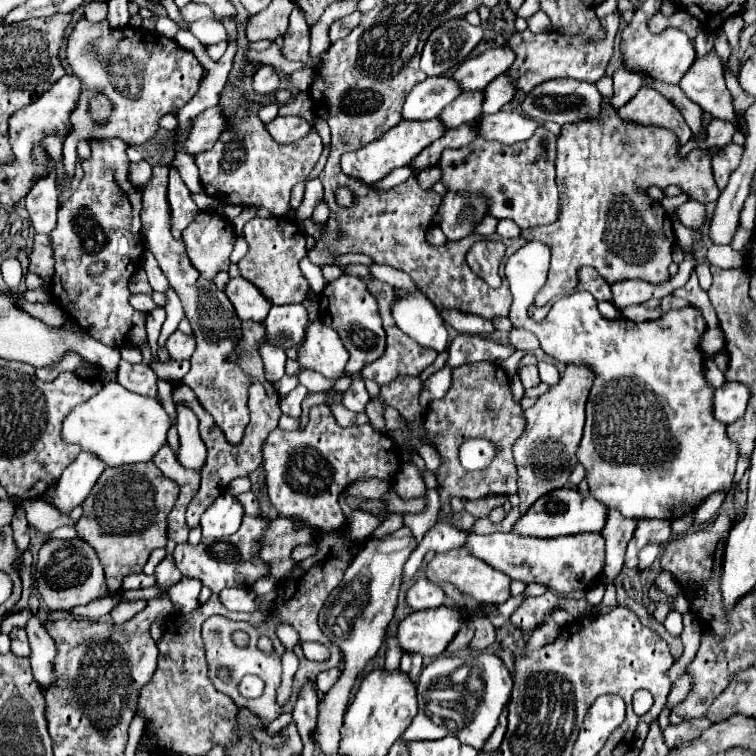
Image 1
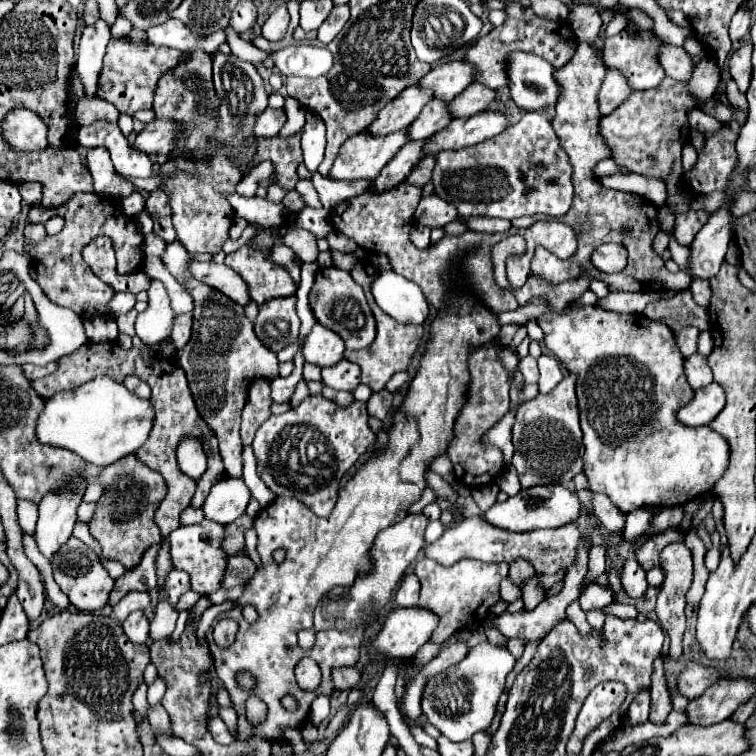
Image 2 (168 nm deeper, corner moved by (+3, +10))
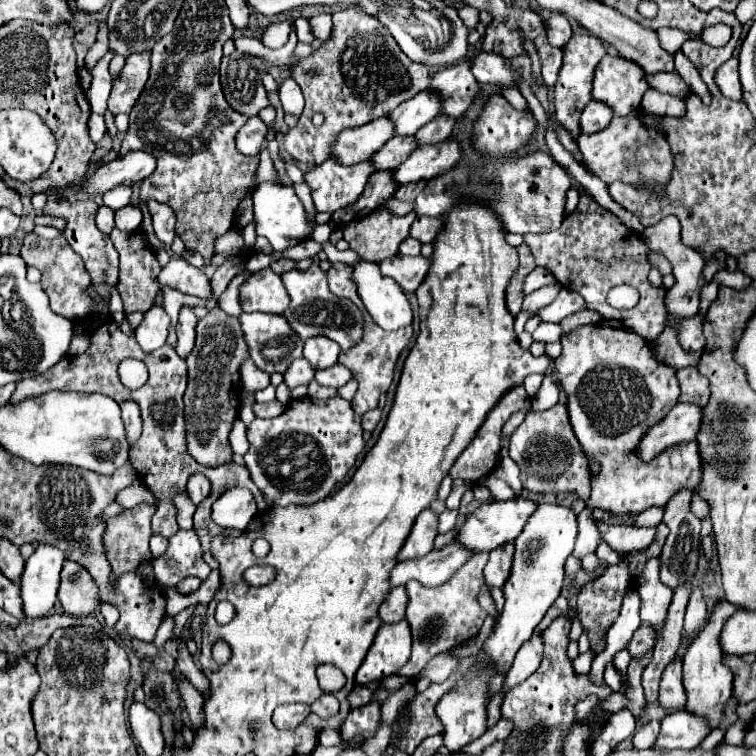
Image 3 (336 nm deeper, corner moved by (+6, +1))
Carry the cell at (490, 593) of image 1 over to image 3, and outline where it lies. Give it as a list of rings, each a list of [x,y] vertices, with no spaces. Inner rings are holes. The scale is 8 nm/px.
[[[476,553],[468,563],[464,563],[456,575],[452,575],[444,585],[428,589],[420,587],[416,581],[406,583],[406,595],[408,595],[408,605],[406,605],[406,621],[412,631],[412,655],[410,661],[398,671],[402,677],[416,677],[424,665],[438,653],[462,645],[470,641],[472,637],[478,635],[486,611],[478,605],[478,591],[484,585],[484,575],[482,569],[488,561],[488,553]]]

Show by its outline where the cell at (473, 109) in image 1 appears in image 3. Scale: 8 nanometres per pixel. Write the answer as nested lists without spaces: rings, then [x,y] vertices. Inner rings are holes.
[[[392,137],[384,147],[380,147],[372,157],[370,163],[376,171],[394,171],[408,155],[414,151],[412,147],[412,137]]]

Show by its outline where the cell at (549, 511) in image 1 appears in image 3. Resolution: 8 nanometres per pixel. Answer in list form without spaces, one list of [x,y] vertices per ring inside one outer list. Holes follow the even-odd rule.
[[[522,497],[510,499],[510,501],[492,501],[492,503],[486,501],[478,509],[474,509],[472,513],[466,515],[466,521],[458,529],[454,541],[460,543],[464,549],[474,551],[474,553],[492,551],[508,541],[514,541],[516,535],[520,535],[520,531],[524,529],[524,523],[528,521],[528,515],[532,515],[534,509],[536,509],[536,503],[522,499]]]

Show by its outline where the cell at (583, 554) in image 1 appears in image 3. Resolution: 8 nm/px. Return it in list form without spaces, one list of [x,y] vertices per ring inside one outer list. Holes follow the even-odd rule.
[[[448,543],[442,551],[430,551],[428,555],[418,557],[418,559],[400,561],[390,573],[390,585],[392,587],[400,587],[400,585],[406,585],[406,581],[414,579],[414,581],[418,581],[424,587],[438,587],[438,585],[446,583],[450,579],[450,575],[454,575],[460,569],[460,563],[466,563],[470,557],[472,557],[472,553],[462,549],[458,543]]]

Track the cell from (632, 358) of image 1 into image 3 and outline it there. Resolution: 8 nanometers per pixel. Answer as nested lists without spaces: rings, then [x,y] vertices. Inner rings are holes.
[[[584,325],[572,331],[570,335],[562,337],[562,355],[554,359],[554,365],[558,383],[562,385],[568,397],[568,415],[574,435],[578,437],[584,453],[596,455],[596,459],[600,459],[602,465],[602,473],[596,479],[592,479],[592,495],[588,499],[590,509],[602,507],[612,511],[616,517],[626,517],[642,513],[648,507],[664,507],[672,493],[676,493],[682,487],[688,487],[692,491],[696,489],[696,485],[700,483],[700,453],[696,441],[670,447],[652,463],[640,463],[640,459],[634,459],[632,455],[632,447],[640,443],[644,431],[648,431],[652,423],[664,419],[664,415],[676,405],[676,399],[680,395],[680,387],[674,375],[676,371],[672,371],[672,367],[664,367],[664,363],[656,363],[650,343],[644,343],[644,339],[632,335],[632,331],[626,329]]]

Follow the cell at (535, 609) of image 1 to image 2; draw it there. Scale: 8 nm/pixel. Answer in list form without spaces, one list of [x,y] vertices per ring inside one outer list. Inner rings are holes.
[[[515,560],[511,562],[511,570],[509,570],[509,578],[513,580],[513,584],[523,584],[527,578],[531,578],[533,574],[533,566],[523,562],[523,560]]]

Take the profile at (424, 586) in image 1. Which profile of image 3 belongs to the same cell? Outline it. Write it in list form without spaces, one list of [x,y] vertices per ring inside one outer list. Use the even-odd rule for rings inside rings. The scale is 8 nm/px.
[[[404,587],[390,589],[388,597],[378,607],[378,615],[384,623],[398,623],[404,619],[404,607],[408,603],[408,597],[404,595]]]

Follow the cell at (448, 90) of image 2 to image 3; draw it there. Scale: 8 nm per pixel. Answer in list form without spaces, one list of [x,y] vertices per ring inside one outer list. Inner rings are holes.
[[[422,91],[420,95],[416,95],[416,99],[400,103],[400,107],[396,107],[396,111],[388,115],[388,119],[394,125],[394,135],[414,135],[424,123],[438,117],[438,113],[440,105],[436,103],[436,99],[432,99],[428,91]]]

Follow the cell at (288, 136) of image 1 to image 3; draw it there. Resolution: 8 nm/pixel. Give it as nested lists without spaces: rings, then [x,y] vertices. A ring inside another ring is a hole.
[[[250,117],[246,125],[236,133],[236,149],[242,155],[258,155],[262,141],[266,141],[268,125],[260,117]]]

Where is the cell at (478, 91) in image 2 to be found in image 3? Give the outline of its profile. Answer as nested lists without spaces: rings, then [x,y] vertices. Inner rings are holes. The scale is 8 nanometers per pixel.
[[[444,115],[432,119],[430,123],[426,123],[414,135],[418,147],[422,147],[422,145],[434,145],[434,143],[444,141],[446,137],[450,137],[450,133],[454,129],[454,123],[456,123],[456,119],[444,119]]]

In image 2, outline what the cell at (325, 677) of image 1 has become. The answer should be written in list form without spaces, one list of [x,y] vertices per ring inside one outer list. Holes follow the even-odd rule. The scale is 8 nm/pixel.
[[[343,666],[343,668],[333,668],[331,678],[333,678],[333,684],[337,690],[347,690],[359,682],[361,674],[355,666]]]

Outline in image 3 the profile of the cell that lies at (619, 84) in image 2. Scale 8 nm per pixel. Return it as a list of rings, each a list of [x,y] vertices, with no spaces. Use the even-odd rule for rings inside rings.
[[[590,101],[582,115],[580,115],[580,131],[584,135],[592,135],[592,133],[598,133],[602,131],[604,127],[608,127],[612,119],[612,113],[608,111],[608,107],[604,107],[602,103],[596,103],[596,101]]]

